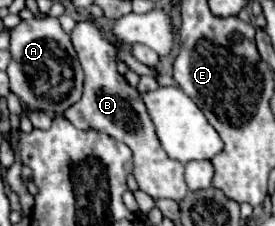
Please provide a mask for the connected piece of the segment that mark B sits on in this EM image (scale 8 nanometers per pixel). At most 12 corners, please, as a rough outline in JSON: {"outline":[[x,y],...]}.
{"outline":[[90,21],[72,43],[78,129],[126,143],[138,187],[184,199],[184,165],[160,147],[140,93],[116,71],[114,45]]}

